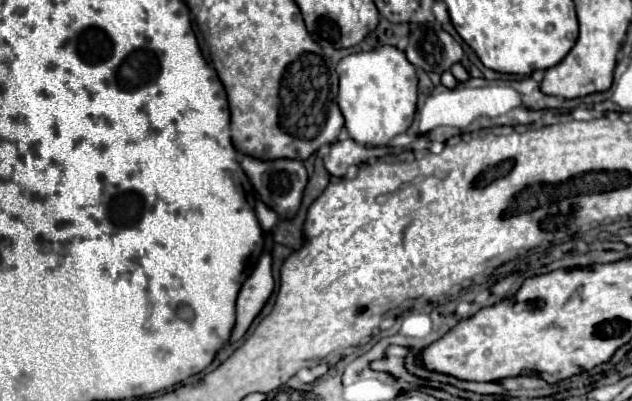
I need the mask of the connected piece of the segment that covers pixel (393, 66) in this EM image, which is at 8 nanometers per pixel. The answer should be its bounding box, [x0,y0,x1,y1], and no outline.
[336,45,418,147]

